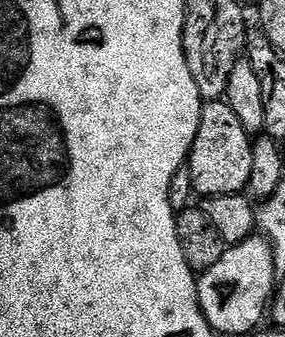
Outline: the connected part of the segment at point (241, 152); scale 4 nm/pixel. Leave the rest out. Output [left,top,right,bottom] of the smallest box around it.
[187,101,253,197]

